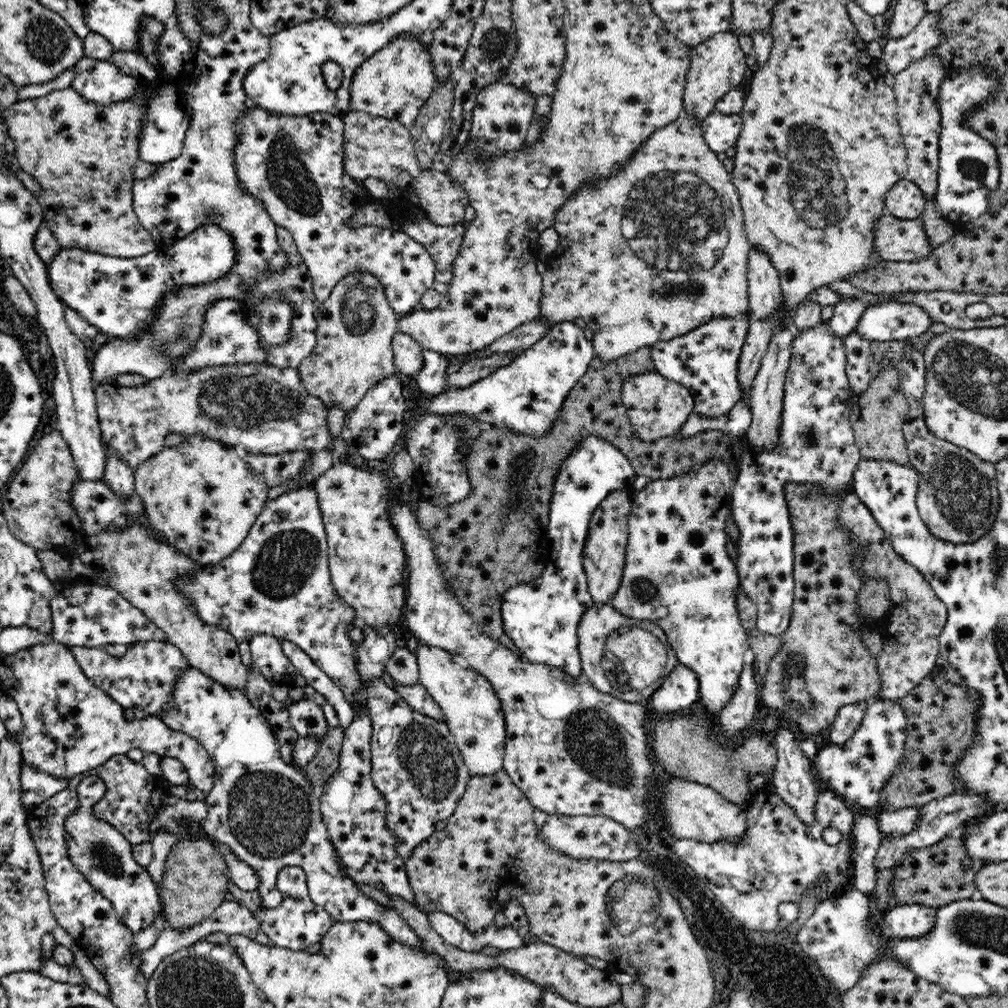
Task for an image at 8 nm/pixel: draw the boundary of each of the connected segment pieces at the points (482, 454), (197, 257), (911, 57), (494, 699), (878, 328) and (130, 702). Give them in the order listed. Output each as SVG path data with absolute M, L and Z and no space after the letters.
M643 346L633 354L611 361L604 361L595 356L584 376L580 377L580 380L566 396L566 400L560 408L560 414L548 432L542 436L526 436L519 432L512 432L505 427L500 428L493 425L484 427L480 436L475 440L475 445L471 446L466 462L467 475L471 484L468 496L463 501L450 504L446 508L432 505L422 499L415 504L414 509L418 520L432 541L432 549L436 553L449 590L458 598L460 606L468 611L477 624L481 625L484 635L511 648L515 653L520 652L513 646L503 628L501 604L504 592L508 592L508 588L526 584L526 582L540 577L541 574L512 574L512 568L516 568L514 556L518 556L520 552L528 552L528 554L532 552L530 556L534 556L534 560L538 560L540 558L538 552L542 552L546 548L549 508L555 478L563 460L576 448L579 440L585 436L594 435L618 447L628 457L637 476L646 476L649 481L680 476L693 471L704 461L720 459L730 467L732 479L735 482L742 453L746 454L747 452L747 448L745 448L747 439L744 435L732 436L717 430L706 430L706 432L698 432L696 436L683 438L679 432L680 426L672 436L652 440L652 442L644 442L635 436L621 397L621 388L624 379L648 371L657 371L651 358L649 346Z
M204 225L192 231L187 238L177 240L169 248L157 247L144 256L129 259L106 256L78 247L64 248L47 264L49 283L55 295L65 306L79 312L88 324L93 324L108 338L133 339L142 329L147 329L158 310L161 300L182 285L208 284L224 278L236 262L236 245L228 231L216 225Z
M937 13L926 14L912 32L906 33L900 38L884 40L881 58L884 70L896 76L898 72L902 72L910 64L914 64L928 50L938 45L943 39L938 23Z
M419 642L414 653L417 656L419 683L425 686L429 696L432 696L437 706L440 706L444 722L452 733L454 742L458 745L458 750L463 756L465 765L469 768L471 776L492 776L494 772L503 770L505 740L507 738L505 716L500 699L498 699L496 691L492 689L490 682L472 668L467 668L460 660L456 660L456 656L447 650Z
M888 302L866 307L855 332L864 340L902 341L930 332L933 318L917 304Z
M140 641L129 647L124 656L106 653L104 648L68 647L84 674L122 709L142 708L149 716L164 716L173 702L178 676L188 668L188 659L174 644L159 641Z

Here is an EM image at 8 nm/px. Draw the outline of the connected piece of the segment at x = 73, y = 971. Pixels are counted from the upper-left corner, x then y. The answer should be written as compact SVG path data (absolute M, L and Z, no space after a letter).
M52 933L44 934L42 938L42 964L40 964L40 968L36 972L56 982L86 985L84 982L85 978L80 970L78 970L78 967L61 965L53 959L53 950L56 943L56 938L54 938Z

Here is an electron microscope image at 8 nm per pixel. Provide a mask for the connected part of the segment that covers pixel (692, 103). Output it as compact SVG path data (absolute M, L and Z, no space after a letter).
M728 30L715 34L700 44L690 48L690 70L683 90L684 111L689 116L704 122L706 116L716 113L716 104L730 90L739 88L748 77L746 54L739 45L738 35Z

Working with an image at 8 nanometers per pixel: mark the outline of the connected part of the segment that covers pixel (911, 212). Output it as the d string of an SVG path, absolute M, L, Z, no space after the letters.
M906 178L899 180L885 198L886 212L903 220L919 219L923 215L926 199L922 189Z

